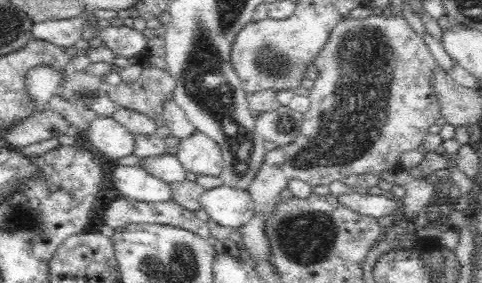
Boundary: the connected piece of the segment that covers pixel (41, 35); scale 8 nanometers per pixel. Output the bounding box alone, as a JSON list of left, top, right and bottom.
[32,16,83,49]

